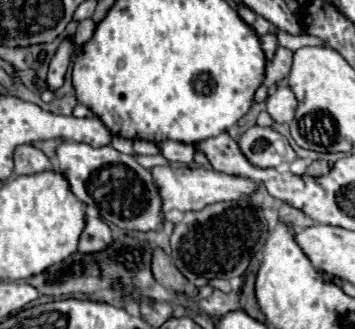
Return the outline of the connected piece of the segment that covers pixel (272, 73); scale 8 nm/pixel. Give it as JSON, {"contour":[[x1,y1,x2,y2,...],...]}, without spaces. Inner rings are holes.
{"contour":[[278,47,276,55,266,61,266,71,264,71,264,85,274,87,278,81,282,81,292,66,293,52,286,47]]}

